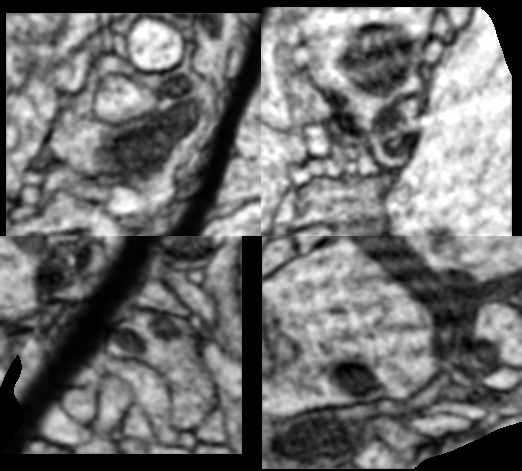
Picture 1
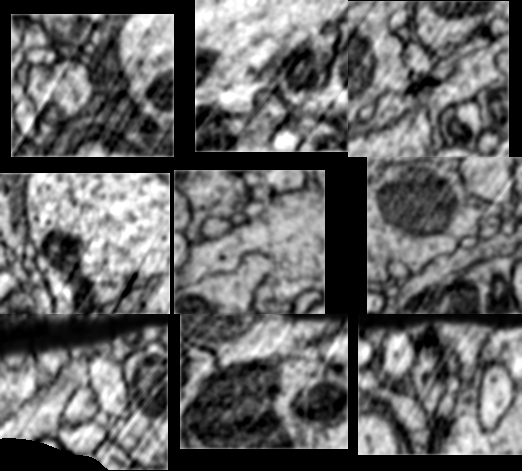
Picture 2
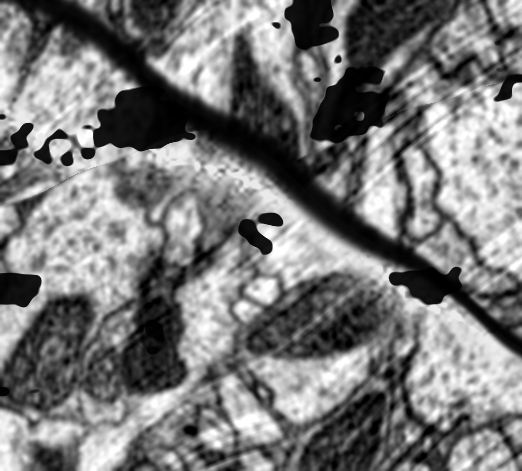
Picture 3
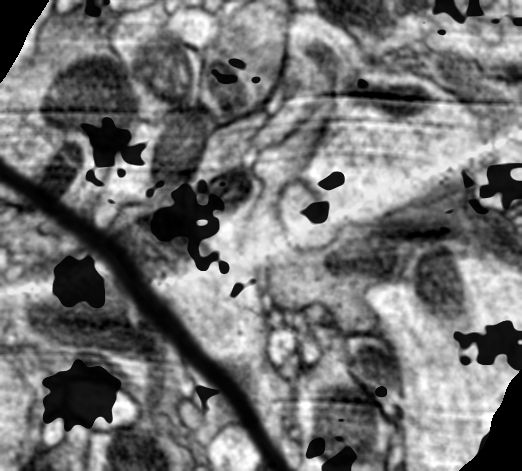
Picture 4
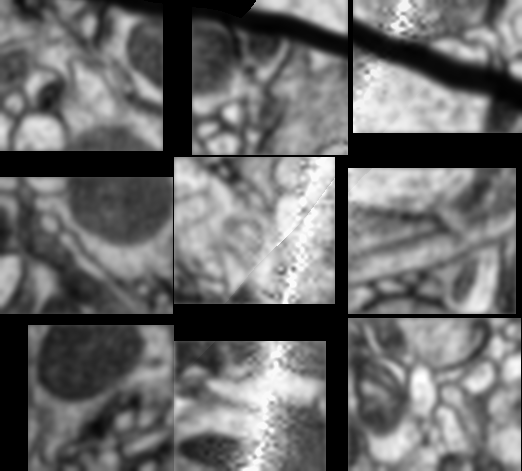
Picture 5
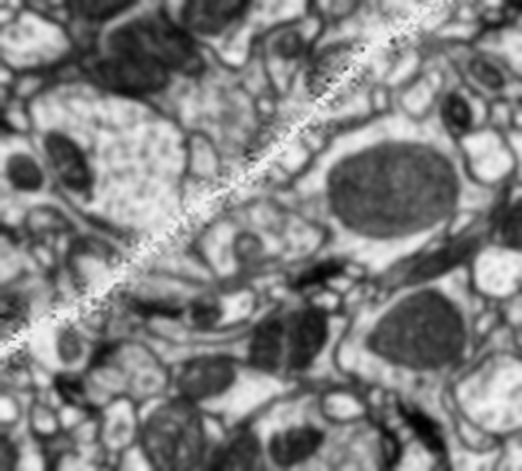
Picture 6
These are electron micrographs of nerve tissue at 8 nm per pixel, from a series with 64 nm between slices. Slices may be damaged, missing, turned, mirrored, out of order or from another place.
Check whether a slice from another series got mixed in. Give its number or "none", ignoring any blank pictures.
3

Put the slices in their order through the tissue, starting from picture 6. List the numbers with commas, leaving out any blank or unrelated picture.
6, 5, 4, 2, 1

